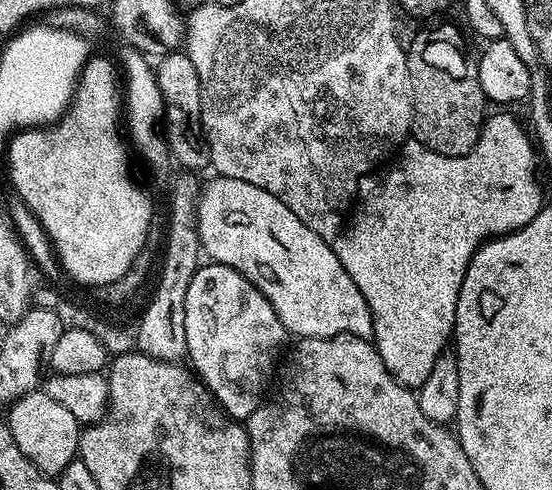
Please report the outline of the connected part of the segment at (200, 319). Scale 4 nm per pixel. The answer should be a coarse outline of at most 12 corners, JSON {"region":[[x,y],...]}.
{"region":[[202,263],[185,351],[232,420],[270,387],[287,333],[239,270]]}

